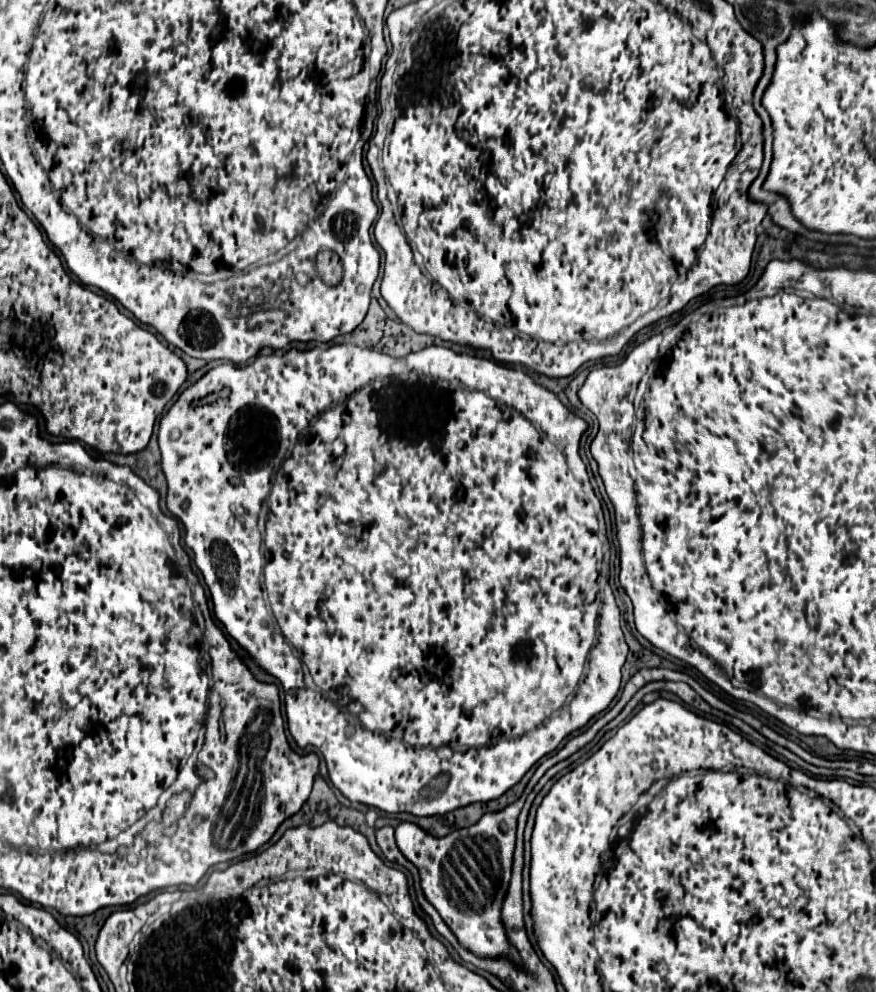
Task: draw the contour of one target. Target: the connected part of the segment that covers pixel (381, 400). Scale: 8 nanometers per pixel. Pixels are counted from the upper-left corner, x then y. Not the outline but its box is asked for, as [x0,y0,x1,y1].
[158,344,628,816]

